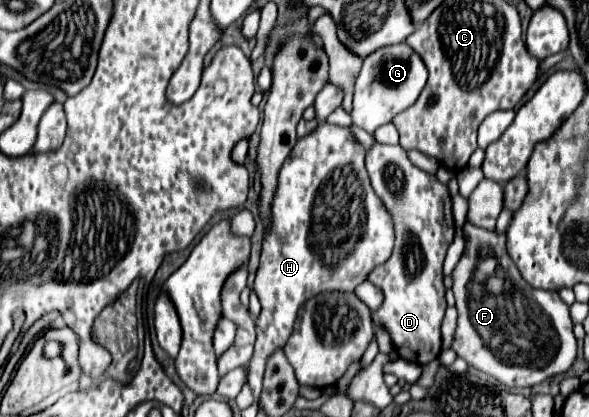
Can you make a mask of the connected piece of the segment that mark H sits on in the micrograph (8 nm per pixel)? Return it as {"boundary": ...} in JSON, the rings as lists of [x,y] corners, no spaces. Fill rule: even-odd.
{"boundary":[[[325,122],[305,138],[297,140],[291,156],[287,156],[279,172],[279,188],[275,190],[275,200],[271,202],[271,232],[263,238],[261,264],[253,288],[263,306],[257,318],[257,342],[249,362],[249,386],[255,400],[261,392],[267,360],[275,348],[283,348],[289,340],[299,308],[321,292],[353,292],[367,280],[373,268],[391,258],[393,244],[395,230],[391,214],[383,208],[383,200],[379,200],[371,188],[365,170],[365,148],[355,140],[351,130]]]}

